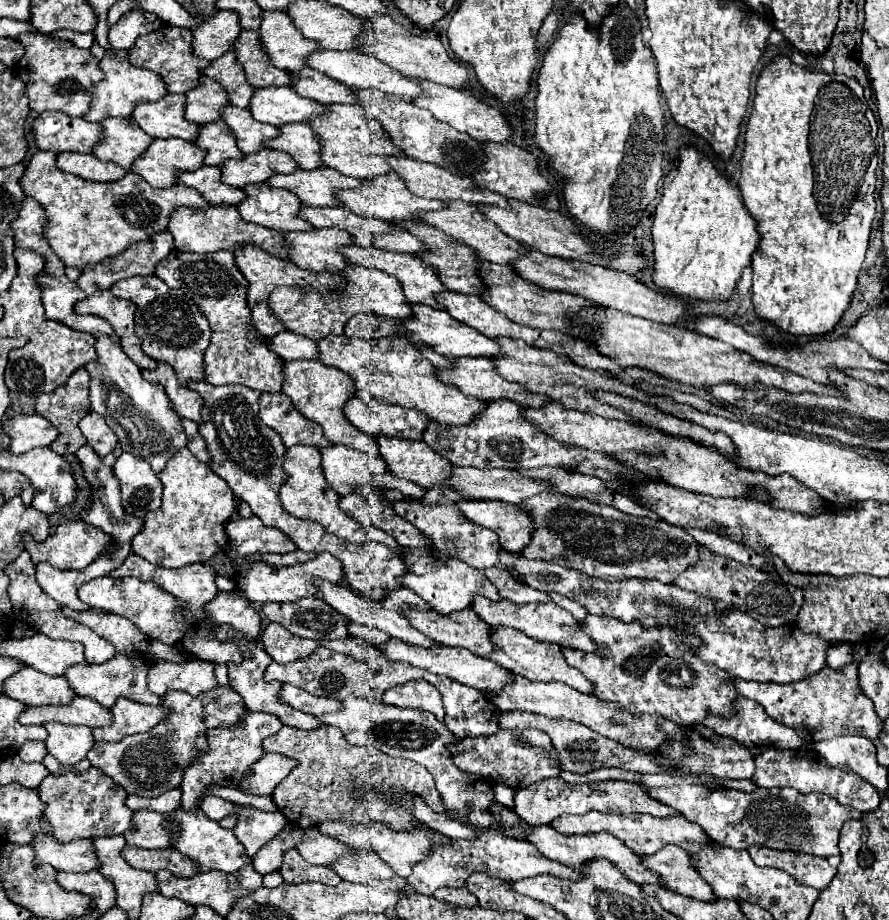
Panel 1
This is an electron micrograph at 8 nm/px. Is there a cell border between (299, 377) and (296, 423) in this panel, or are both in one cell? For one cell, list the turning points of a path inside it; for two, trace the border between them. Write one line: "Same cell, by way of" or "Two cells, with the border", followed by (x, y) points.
Two cells, with the border (280, 392), (284, 393), (292, 401), (294, 408), (302, 416), (319, 424), (322, 427), (324, 436), (332, 444)

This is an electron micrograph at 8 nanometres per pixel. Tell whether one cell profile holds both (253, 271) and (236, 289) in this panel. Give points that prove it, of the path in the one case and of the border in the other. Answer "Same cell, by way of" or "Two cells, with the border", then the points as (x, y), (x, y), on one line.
Two cells, with the border (233, 250), (235, 265), (248, 283), (246, 300), (251, 310), (254, 328), (268, 340)

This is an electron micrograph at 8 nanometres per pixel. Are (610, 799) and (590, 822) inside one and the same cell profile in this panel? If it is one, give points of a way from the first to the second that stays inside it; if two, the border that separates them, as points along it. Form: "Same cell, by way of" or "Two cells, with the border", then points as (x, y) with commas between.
Two cells, with the border (551, 824), (562, 814), (582, 815), (590, 810), (599, 810), (603, 813), (615, 812), (616, 814), (625, 815), (644, 813), (650, 816), (662, 817)

